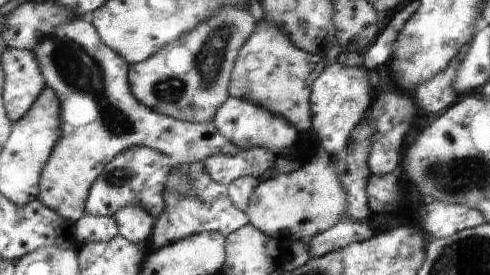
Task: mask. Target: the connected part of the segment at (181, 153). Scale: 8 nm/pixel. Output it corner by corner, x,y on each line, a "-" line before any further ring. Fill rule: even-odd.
73,19
67,25
61,25
55,29
55,35
47,35
41,45
36,49
37,57
41,61
47,85
59,93
61,107
64,108
64,130
61,141
57,143
55,151
45,167
41,182
41,195
39,199
47,205
53,207
59,215
65,219
75,221
82,220
87,213
87,201
93,185
101,174
106,170
105,167
117,159
123,151
133,147
147,145
165,153
165,157
171,159
174,165
181,163
193,163
205,161
211,155
237,155
242,150
235,143
231,143
213,122
191,123
181,121
166,116
158,111
153,111
145,105
133,93
130,79
131,65
123,55
119,55
113,47
109,47
95,24
88,19

